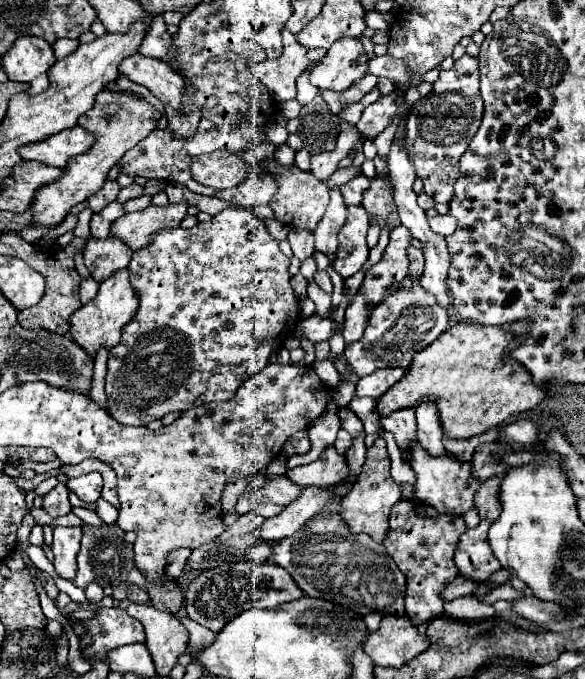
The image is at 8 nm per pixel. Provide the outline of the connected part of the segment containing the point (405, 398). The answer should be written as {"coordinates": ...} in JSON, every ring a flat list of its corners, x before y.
{"coordinates":[[458,322,456,326,448,328,448,332,444,332,444,336,436,338,428,348,424,348,420,354,416,354,412,358,412,364,410,364,408,372,402,376,402,380,398,384,394,384,376,402,376,412,384,418,396,410,414,408,420,402,426,402,426,398,434,400,434,402,444,400,446,408,438,408,444,434,448,438,472,438,490,428,504,424,514,414,534,408,544,398,546,386,536,388,536,384,532,384,532,376,528,376,528,372,524,372,524,368,520,368,520,364,516,364,514,360,508,360,510,346,520,344,520,336,524,336,526,330,528,330,528,324,516,324,516,330,514,330,512,326,478,326,478,324]]}

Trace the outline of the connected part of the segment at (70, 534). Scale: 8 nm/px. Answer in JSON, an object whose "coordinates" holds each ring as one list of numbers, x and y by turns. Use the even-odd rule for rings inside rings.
{"coordinates":[[64,526,54,528,54,542,52,542,54,568,56,574,64,580,74,580,76,576,78,568,76,554,80,550,80,540,82,540,80,528,64,528]]}

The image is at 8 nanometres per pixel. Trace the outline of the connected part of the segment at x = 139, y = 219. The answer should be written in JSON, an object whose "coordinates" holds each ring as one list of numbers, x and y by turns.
{"coordinates":[[186,202,168,204,164,208,150,204,146,210,130,212,112,224,112,236,120,238,130,250,140,250,152,244,152,234,164,228,176,228,184,220,188,210]]}

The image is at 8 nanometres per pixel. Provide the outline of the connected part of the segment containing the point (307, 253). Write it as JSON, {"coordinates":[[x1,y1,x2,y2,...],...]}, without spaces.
{"coordinates":[[296,228,294,232,288,234,288,242,292,246,292,252,296,258,300,260,306,260,314,254,314,232,310,230,302,230,302,228]]}

